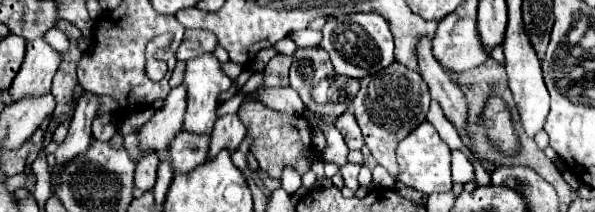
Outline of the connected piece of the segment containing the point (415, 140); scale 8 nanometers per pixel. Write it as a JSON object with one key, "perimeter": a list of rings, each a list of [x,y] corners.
{"perimeter":[[[422,122],[416,130],[412,130],[396,148],[396,158],[400,164],[398,170],[398,180],[422,194],[436,194],[436,192],[448,192],[452,188],[452,178],[450,178],[450,148],[434,126],[430,122]]]}

